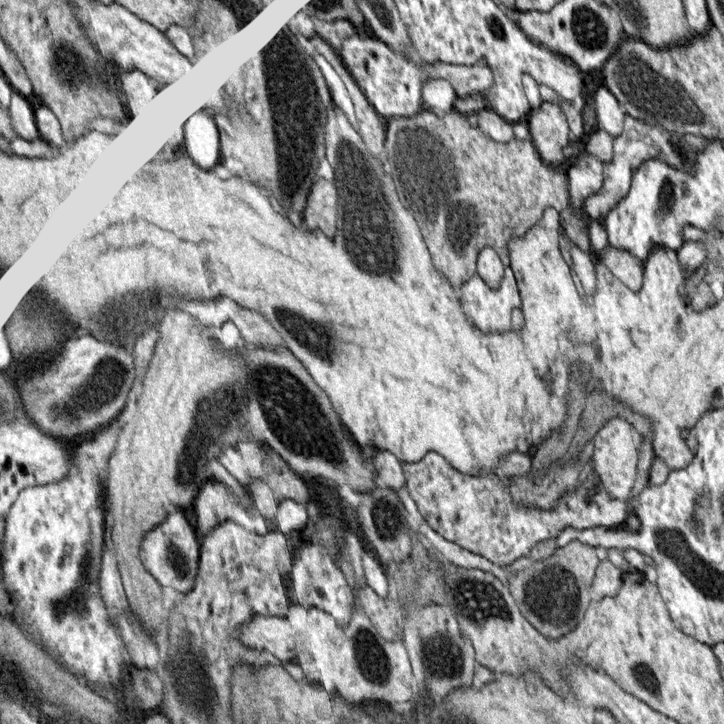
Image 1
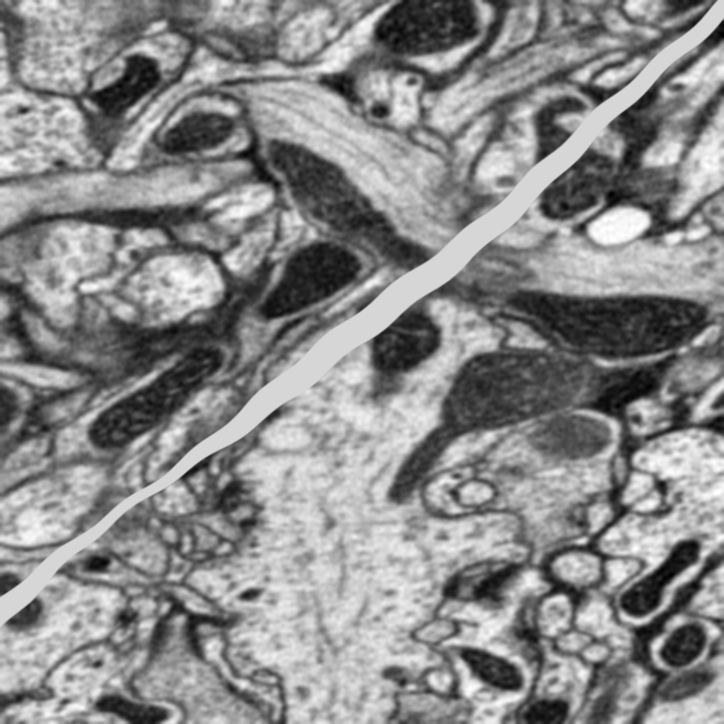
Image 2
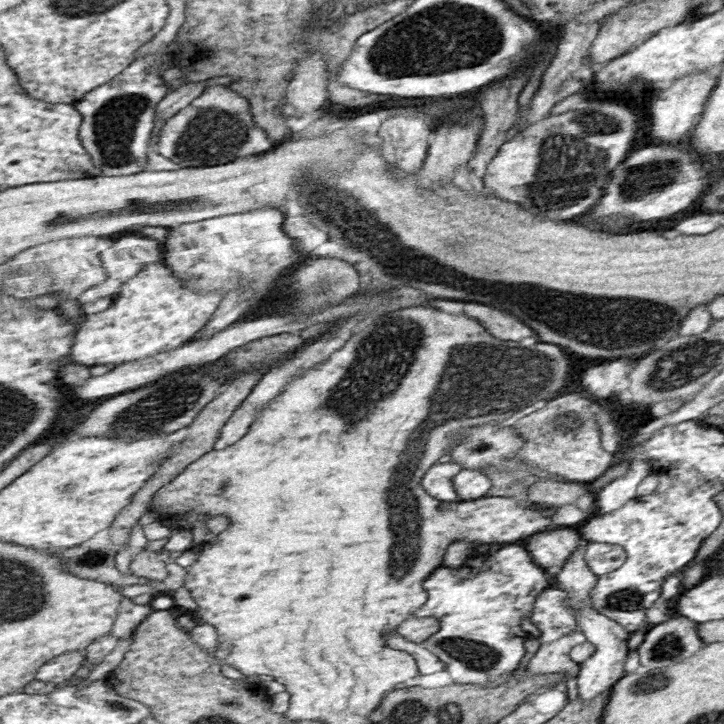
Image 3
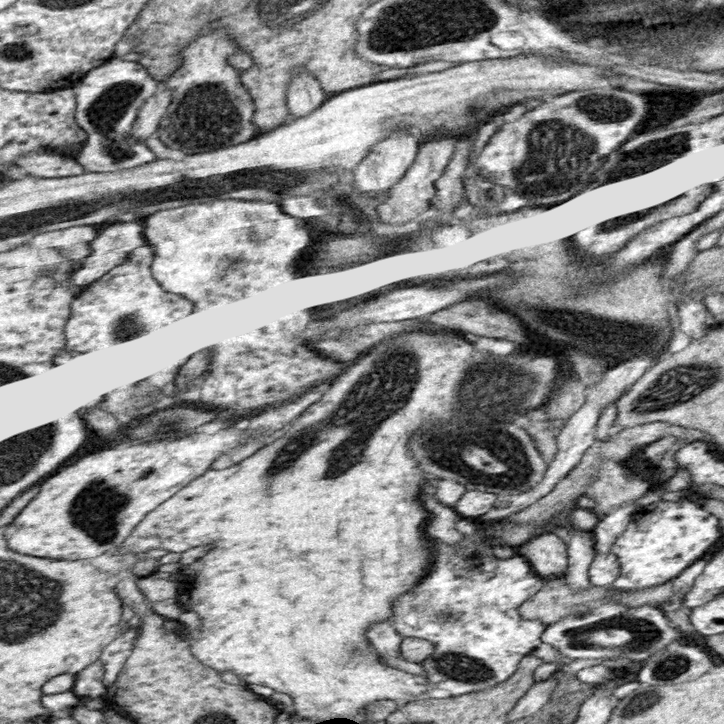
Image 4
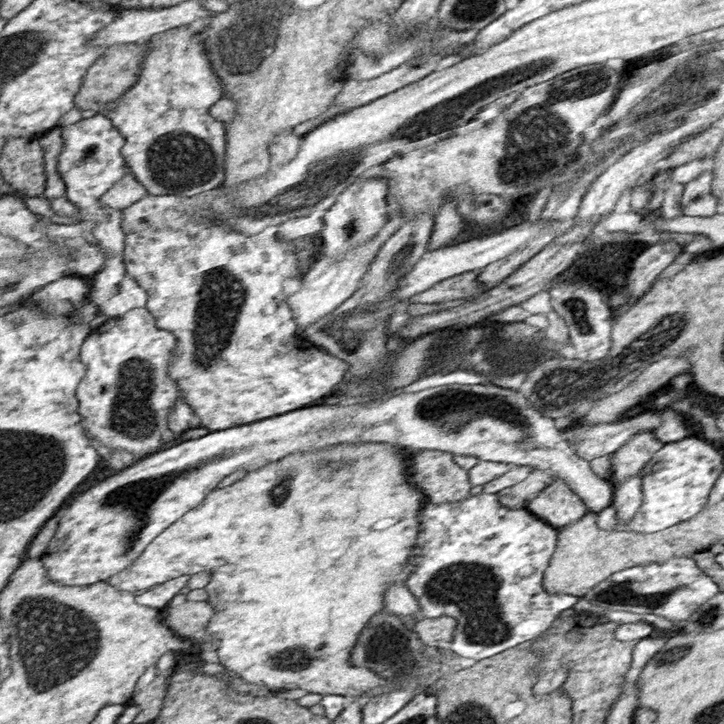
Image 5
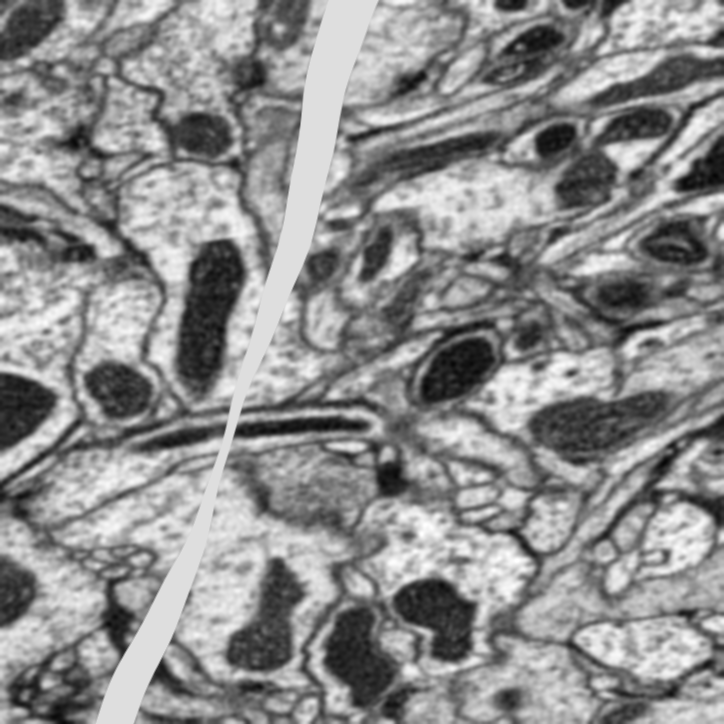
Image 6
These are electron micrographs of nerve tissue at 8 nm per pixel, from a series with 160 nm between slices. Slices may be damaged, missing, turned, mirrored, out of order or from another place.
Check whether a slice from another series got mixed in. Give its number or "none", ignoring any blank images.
none

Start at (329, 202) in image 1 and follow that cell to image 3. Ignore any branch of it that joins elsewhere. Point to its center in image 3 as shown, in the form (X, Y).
(506, 328)

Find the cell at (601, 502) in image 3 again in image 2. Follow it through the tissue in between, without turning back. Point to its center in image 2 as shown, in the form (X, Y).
(638, 484)

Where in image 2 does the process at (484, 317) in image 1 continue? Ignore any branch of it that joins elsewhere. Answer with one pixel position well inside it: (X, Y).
(440, 492)

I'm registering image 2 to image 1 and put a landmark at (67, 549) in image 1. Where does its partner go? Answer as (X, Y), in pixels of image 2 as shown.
(221, 24)

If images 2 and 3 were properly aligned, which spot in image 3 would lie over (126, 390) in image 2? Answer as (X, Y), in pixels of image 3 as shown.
(131, 396)

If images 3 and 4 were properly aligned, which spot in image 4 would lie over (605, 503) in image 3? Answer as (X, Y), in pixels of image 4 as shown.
(610, 515)

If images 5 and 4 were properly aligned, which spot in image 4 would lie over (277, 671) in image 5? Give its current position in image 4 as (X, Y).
(234, 662)

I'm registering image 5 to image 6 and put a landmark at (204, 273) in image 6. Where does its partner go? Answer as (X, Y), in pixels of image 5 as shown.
(207, 301)

